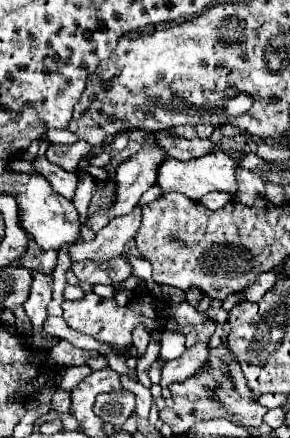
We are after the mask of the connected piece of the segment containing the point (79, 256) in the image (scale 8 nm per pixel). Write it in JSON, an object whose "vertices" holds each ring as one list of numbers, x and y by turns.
{"vertices":[[137,206,131,214,113,218,91,242,77,242,69,248,71,262,109,262,123,254,125,244,137,234,141,226,141,208]]}

